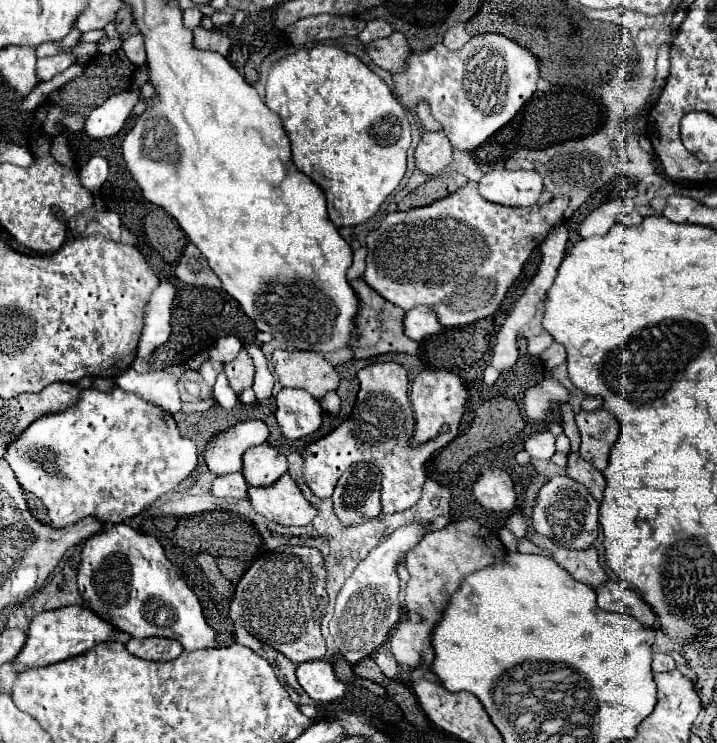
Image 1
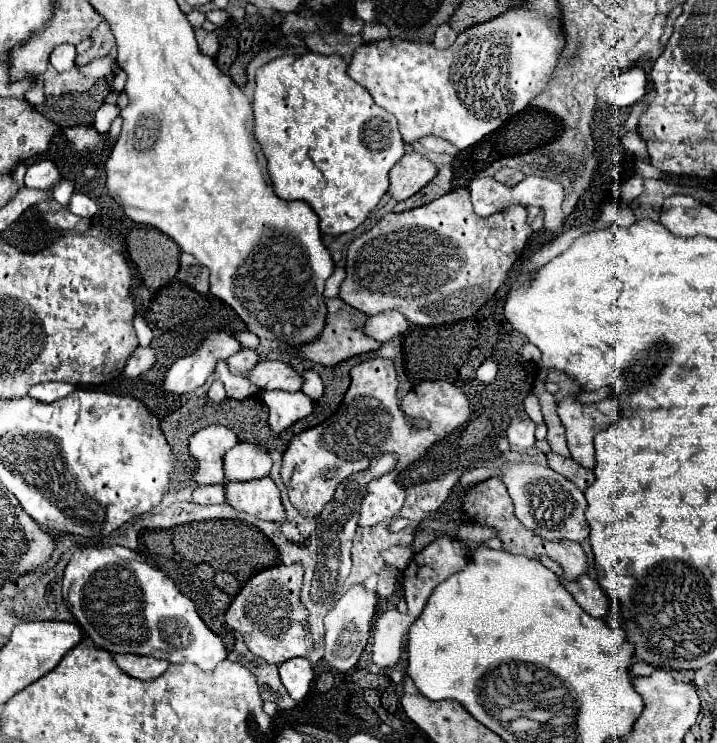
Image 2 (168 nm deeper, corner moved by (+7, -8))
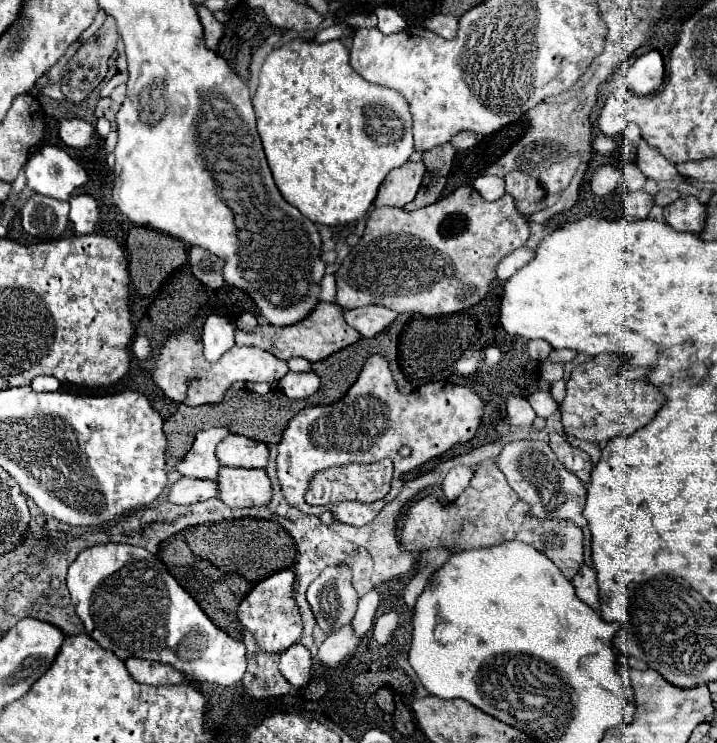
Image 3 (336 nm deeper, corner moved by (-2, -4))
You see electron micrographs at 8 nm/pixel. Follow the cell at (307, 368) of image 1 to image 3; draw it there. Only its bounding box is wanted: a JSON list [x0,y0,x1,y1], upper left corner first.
[153,333,289,405]

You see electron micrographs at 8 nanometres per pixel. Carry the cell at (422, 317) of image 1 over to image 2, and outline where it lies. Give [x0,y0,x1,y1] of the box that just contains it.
[362,311,408,343]

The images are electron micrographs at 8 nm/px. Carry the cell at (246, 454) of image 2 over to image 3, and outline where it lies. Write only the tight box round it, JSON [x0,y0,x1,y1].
[217,435,269,469]

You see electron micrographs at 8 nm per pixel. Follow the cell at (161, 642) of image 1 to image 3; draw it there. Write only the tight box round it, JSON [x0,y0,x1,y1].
[125,659,181,685]

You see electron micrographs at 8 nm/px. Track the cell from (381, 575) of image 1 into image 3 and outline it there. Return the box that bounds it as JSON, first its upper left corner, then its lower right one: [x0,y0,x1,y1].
[319,623,361,667]

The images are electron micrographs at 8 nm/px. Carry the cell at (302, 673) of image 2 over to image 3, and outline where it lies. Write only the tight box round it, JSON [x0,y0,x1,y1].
[279,643,311,689]

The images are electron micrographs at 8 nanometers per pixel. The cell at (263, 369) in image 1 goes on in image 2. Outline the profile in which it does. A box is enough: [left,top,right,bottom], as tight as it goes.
[164,331,240,393]

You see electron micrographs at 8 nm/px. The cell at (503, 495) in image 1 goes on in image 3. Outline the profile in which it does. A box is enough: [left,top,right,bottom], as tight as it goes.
[403,459,583,581]

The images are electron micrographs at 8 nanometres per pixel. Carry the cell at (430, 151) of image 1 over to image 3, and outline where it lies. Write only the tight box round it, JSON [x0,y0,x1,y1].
[375,161,425,207]

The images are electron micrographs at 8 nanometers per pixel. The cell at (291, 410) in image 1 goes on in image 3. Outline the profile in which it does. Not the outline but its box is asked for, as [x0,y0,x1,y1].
[279,373,319,399]

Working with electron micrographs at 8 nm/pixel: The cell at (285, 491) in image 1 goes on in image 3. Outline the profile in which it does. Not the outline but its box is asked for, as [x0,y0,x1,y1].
[219,469,273,507]

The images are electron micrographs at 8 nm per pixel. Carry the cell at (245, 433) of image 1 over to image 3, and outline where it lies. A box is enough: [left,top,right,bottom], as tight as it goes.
[175,427,231,479]

